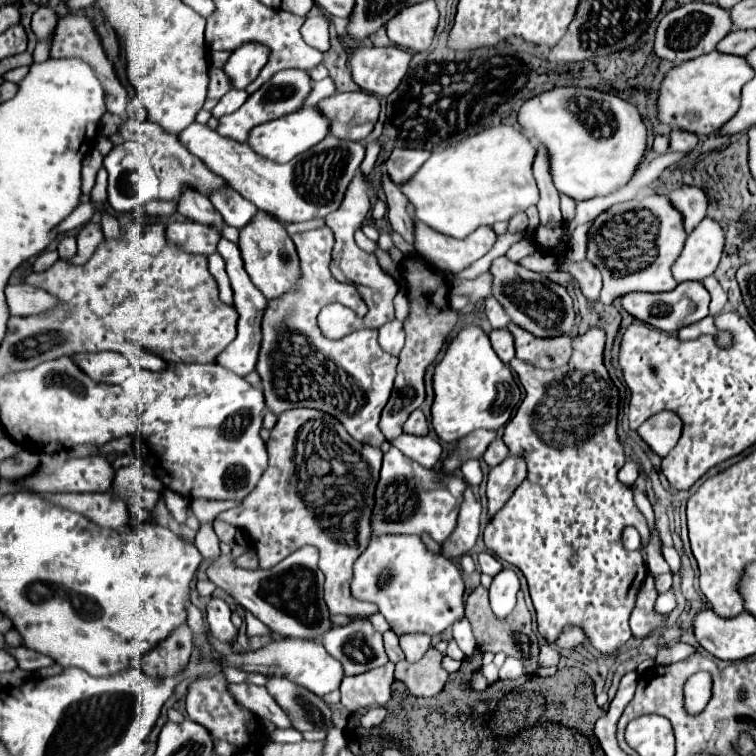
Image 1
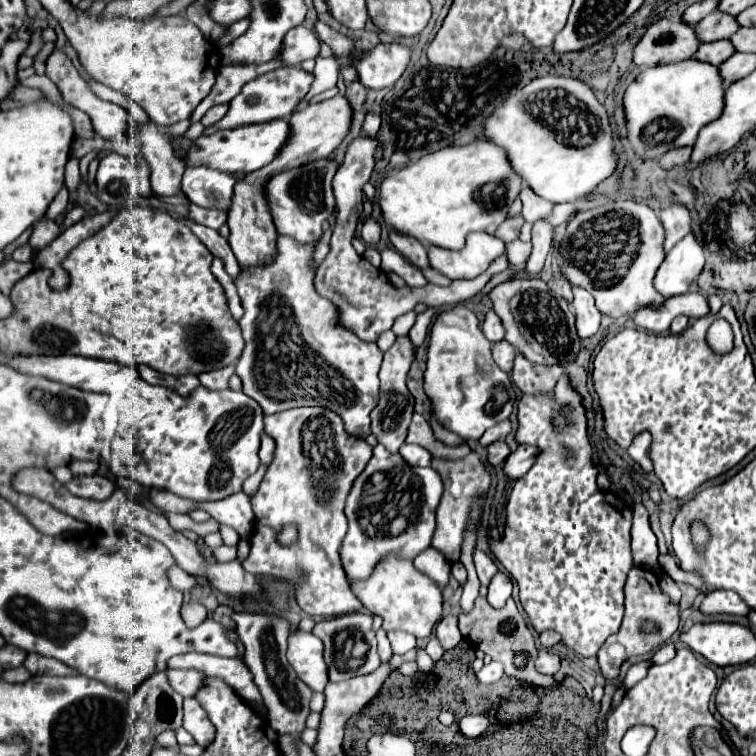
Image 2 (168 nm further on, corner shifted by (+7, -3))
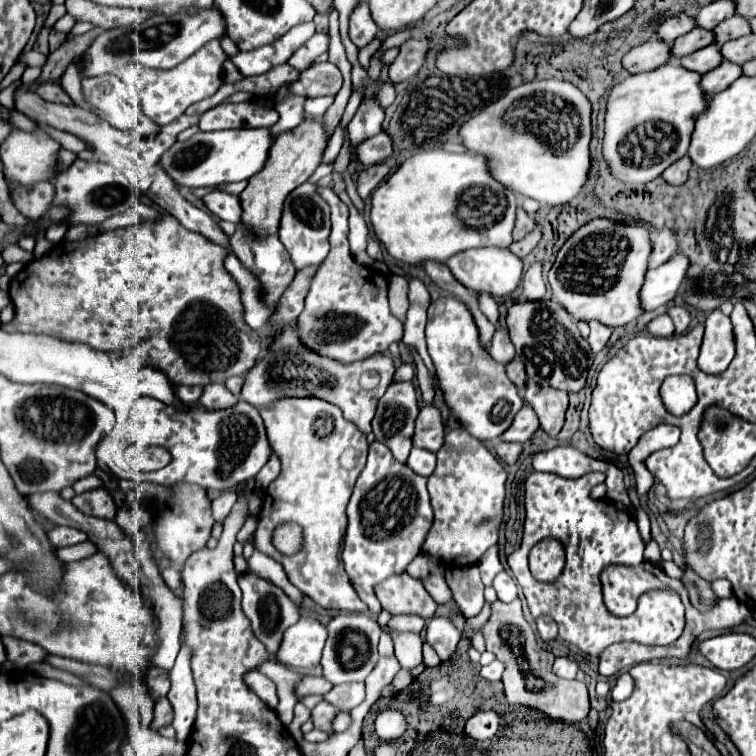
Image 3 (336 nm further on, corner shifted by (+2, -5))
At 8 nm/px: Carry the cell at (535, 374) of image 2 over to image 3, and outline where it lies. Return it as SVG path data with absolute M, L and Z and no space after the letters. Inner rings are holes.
M527 380L525 402L535 410L541 428L555 438L563 428L565 410L569 406L567 392L561 392L559 388L541 388L541 384L533 384L533 380Z

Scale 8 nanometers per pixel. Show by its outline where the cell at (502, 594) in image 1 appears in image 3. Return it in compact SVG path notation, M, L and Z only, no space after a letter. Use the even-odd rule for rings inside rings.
M501 572L501 574L495 576L493 588L495 588L501 602L513 602L517 598L517 586L507 572Z

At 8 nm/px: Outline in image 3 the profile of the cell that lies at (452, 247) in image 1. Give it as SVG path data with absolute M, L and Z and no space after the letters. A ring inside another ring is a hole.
M473 248L451 256L447 262L451 274L469 290L485 290L495 298L505 298L515 292L521 282L523 262L509 248Z

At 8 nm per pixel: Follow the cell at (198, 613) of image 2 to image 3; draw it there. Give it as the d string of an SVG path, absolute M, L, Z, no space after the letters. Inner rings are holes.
M181 636L181 652L171 670L171 690L167 694L167 698L175 710L173 728L177 730L177 738L181 742L185 742L189 738L189 732L193 730L193 720L197 714L195 684L191 678L191 656L193 656L193 652L185 644L185 636Z

